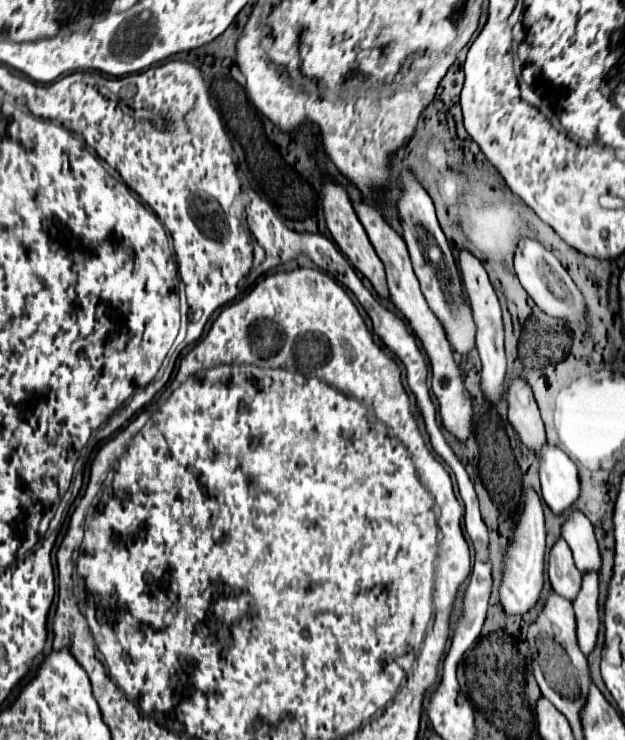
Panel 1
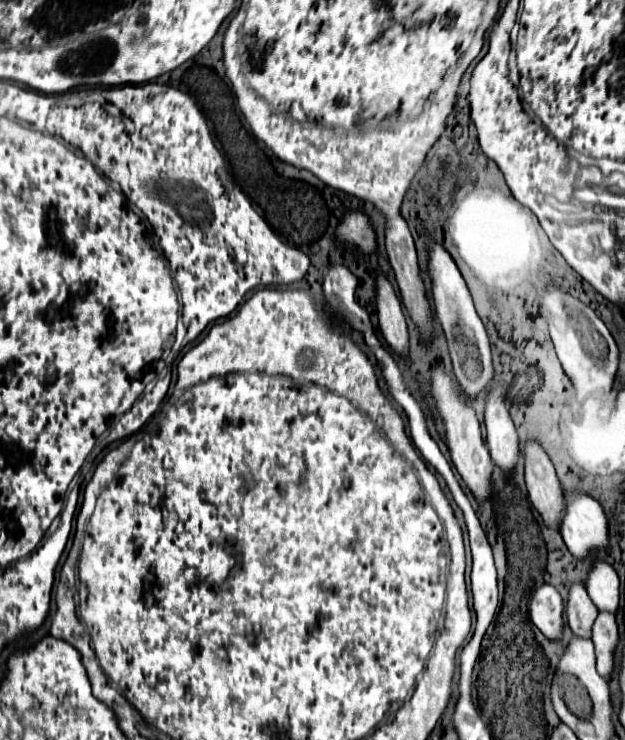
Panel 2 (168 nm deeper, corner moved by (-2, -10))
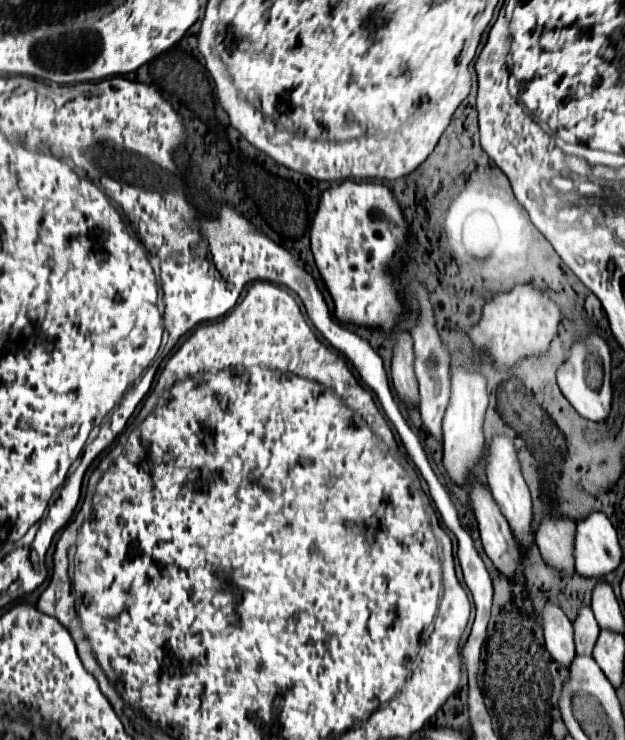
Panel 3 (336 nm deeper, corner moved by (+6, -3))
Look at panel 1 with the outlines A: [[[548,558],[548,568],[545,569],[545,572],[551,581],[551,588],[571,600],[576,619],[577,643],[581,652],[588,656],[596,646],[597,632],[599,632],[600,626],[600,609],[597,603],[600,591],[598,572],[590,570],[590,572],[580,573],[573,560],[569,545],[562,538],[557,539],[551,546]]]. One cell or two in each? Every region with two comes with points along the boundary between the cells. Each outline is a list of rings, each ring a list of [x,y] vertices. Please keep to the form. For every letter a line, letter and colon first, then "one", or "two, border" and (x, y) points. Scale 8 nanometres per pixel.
A: two, border (582, 573), (580, 586), (572, 601)

